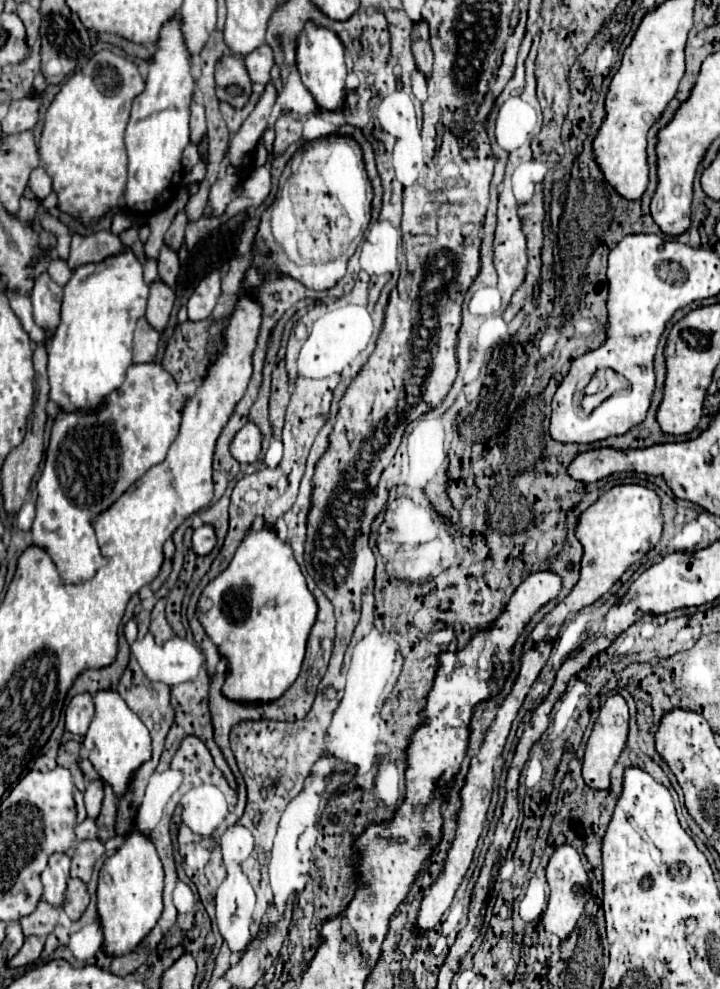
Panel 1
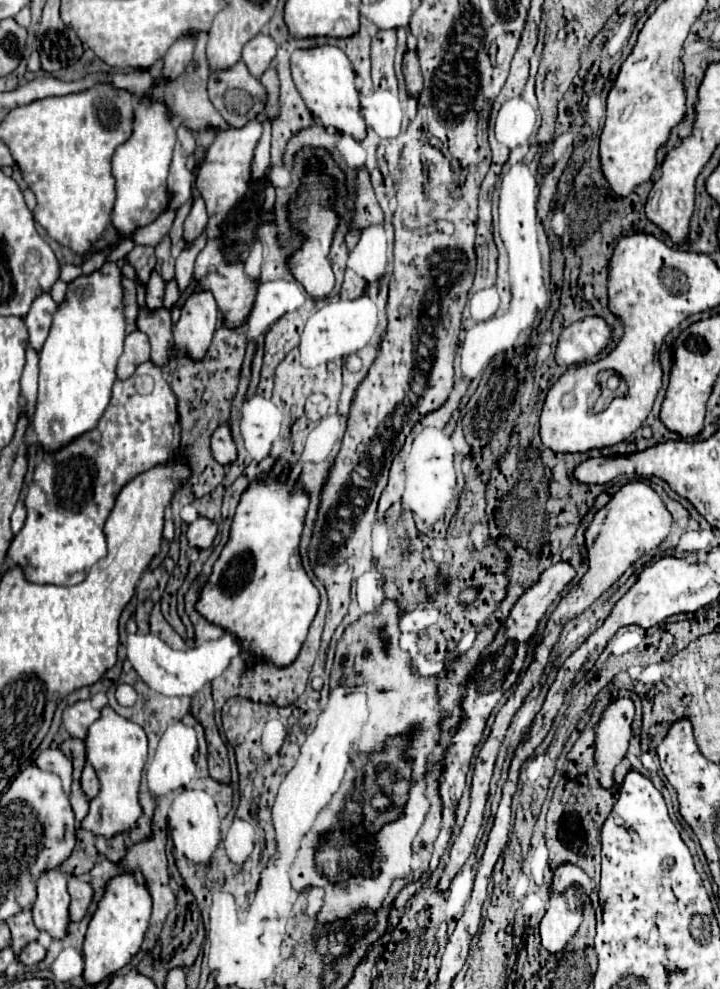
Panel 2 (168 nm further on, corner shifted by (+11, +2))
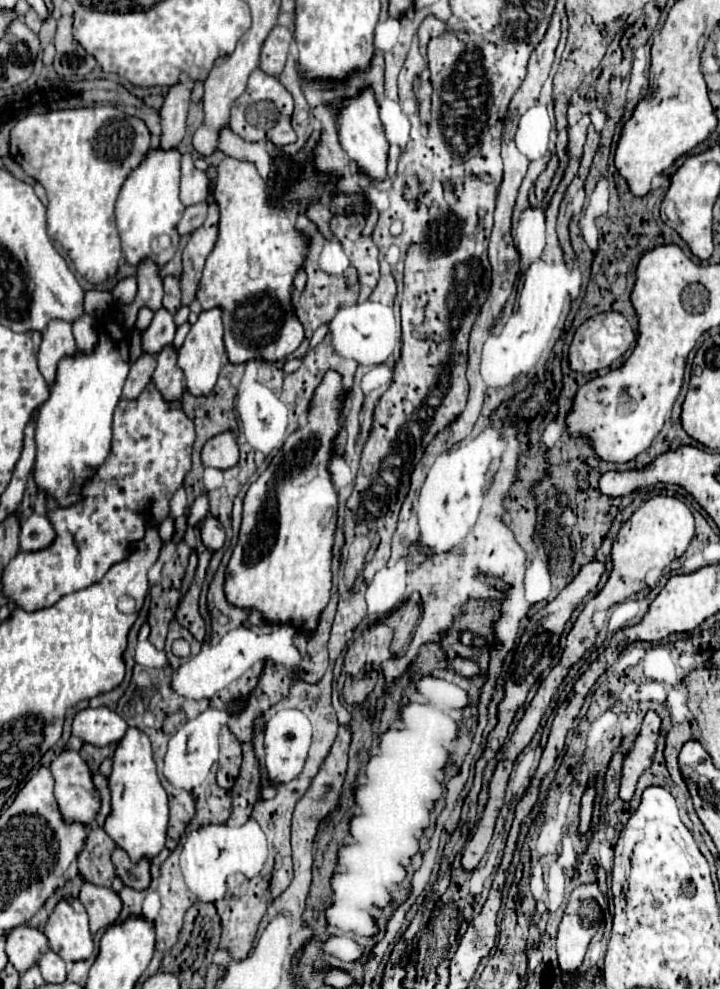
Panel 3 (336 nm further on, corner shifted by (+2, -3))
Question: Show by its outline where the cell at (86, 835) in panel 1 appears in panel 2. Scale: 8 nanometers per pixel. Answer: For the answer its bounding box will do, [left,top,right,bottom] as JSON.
[81,706,147,838]

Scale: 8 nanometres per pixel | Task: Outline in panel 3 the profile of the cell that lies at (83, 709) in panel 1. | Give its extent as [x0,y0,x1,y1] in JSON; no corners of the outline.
[72,707,126,747]

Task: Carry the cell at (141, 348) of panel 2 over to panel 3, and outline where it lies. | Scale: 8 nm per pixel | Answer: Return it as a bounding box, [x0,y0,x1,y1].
[122,351,156,399]

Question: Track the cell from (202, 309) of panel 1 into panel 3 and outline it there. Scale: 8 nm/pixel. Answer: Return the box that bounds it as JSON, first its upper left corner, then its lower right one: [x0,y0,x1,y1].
[178,307,226,395]

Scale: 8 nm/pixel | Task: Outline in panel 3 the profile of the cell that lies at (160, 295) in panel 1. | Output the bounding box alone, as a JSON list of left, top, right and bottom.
[152,345,184,399]

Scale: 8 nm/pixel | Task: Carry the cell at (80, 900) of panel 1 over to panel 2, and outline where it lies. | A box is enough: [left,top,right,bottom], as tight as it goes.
[69,876,93,922]

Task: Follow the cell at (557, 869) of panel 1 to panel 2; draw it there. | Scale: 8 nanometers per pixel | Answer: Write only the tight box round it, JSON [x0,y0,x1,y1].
[541,864,593,954]

